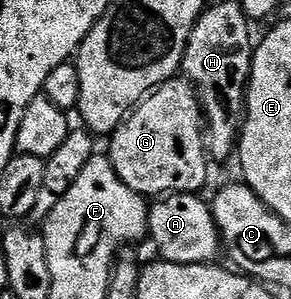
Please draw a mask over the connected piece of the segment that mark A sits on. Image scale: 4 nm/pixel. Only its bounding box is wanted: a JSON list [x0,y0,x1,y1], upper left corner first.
[147,193,221,263]

